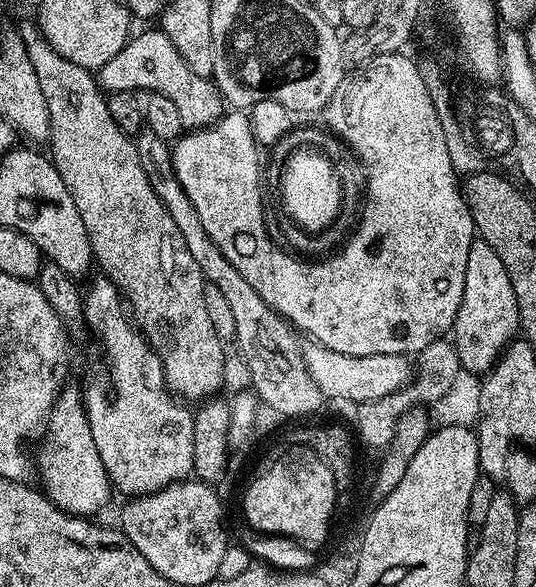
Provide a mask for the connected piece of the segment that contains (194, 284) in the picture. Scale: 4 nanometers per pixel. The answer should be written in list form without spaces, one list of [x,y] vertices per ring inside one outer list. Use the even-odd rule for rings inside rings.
[[[36,21],[23,23],[19,33],[31,60],[31,68],[35,68],[39,88],[43,88],[43,100],[47,100],[47,146],[53,149],[53,167],[59,176],[63,176],[63,184],[67,184],[67,192],[71,192],[71,200],[75,200],[79,216],[83,216],[83,228],[87,228],[100,273],[119,288],[128,309],[133,309],[132,317],[136,325],[162,362],[165,383],[170,390],[178,398],[193,404],[214,397],[220,391],[217,389],[225,382],[226,347],[219,336],[215,336],[215,328],[211,325],[203,300],[206,280],[199,272],[199,264],[195,264],[195,259],[187,249],[179,228],[175,228],[171,212],[167,212],[163,200],[159,200],[155,188],[151,188],[151,180],[147,180],[147,172],[143,172],[139,164],[134,139],[124,134],[115,120],[111,120],[111,112],[107,112],[105,103],[106,95],[96,77],[90,71],[79,68],[79,64],[71,64],[67,56],[59,56],[59,52],[47,44]]]

